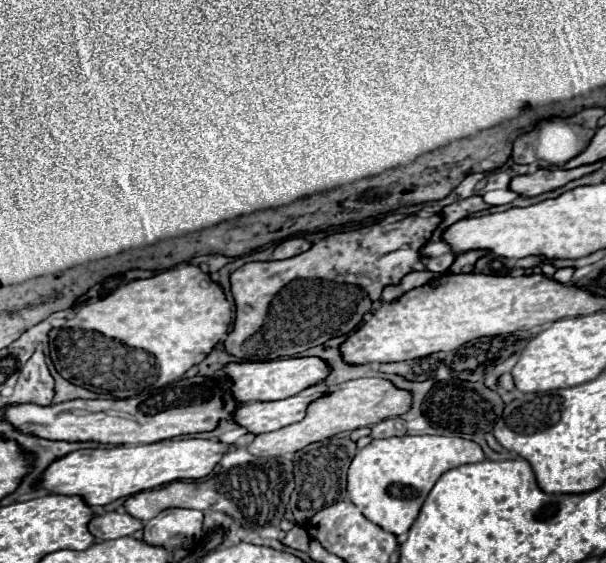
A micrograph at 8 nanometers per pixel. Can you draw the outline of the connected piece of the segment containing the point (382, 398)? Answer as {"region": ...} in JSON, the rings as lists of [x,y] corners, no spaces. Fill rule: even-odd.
{"region":[[[353,379],[353,381],[333,385],[327,391],[329,391],[329,395],[321,395],[321,399],[315,399],[313,403],[309,403],[303,421],[287,425],[283,429],[271,431],[271,433],[257,435],[253,439],[253,443],[247,447],[247,451],[255,457],[279,457],[285,453],[295,453],[295,451],[307,447],[309,443],[329,439],[335,433],[369,427],[387,417],[401,415],[411,405],[411,393],[397,389],[393,383],[389,383],[385,379]]]}

